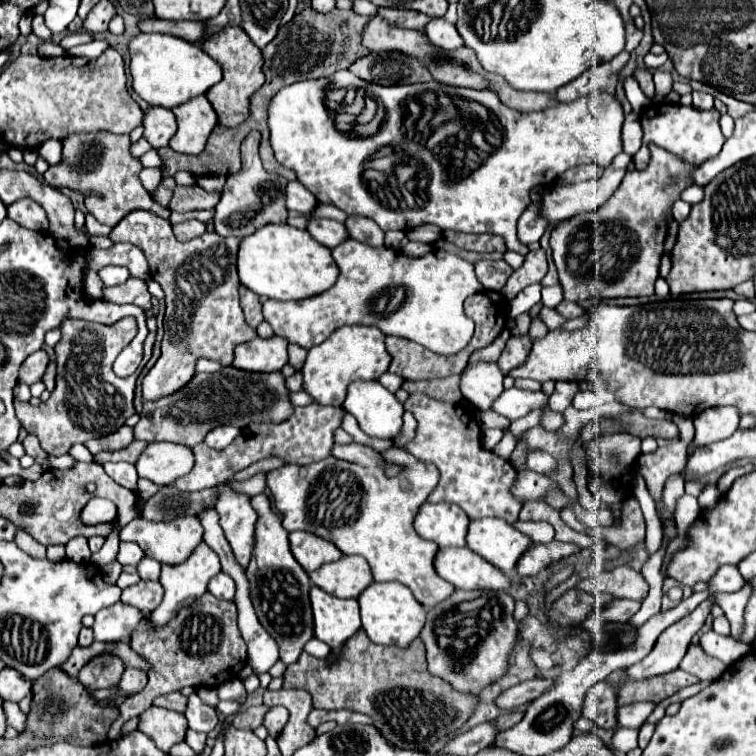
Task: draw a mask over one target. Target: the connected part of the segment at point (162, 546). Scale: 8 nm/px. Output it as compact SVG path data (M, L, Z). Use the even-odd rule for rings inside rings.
M139 516L139 518L133 518L121 530L121 540L137 542L141 546L141 550L145 552L145 556L155 558L163 564L185 562L191 556L191 550L195 550L195 546L199 546L201 536L203 536L203 526L197 516L181 516L171 522L151 522L151 520L145 520Z

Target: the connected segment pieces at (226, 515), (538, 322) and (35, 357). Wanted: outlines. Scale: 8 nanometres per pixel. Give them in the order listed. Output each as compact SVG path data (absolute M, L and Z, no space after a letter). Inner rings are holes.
M219 484L215 510L221 516L221 528L239 564L247 564L251 558L251 534L255 528L255 510L247 494L239 494L229 486Z
M537 314L533 320L531 320L531 328L529 328L529 336L531 338L543 338L547 334L547 326L543 324L541 316Z
M37 350L31 356L25 358L25 362L19 368L19 382L31 386L35 382L39 382L43 378L43 370L47 368L49 358L45 354L45 350Z

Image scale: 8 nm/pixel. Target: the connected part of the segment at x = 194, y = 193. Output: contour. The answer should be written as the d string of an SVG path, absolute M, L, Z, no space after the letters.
M199 184L193 186L175 186L175 194L171 198L169 208L173 212L189 212L189 210L213 210L219 202L219 192L207 192Z

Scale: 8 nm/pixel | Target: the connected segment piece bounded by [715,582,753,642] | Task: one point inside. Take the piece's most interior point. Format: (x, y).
(734, 604)

